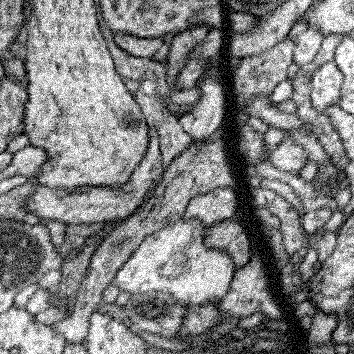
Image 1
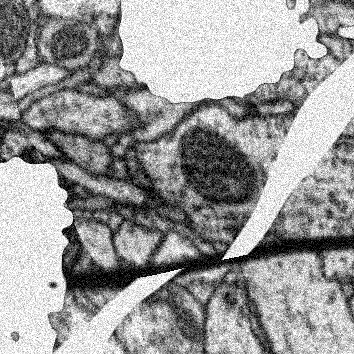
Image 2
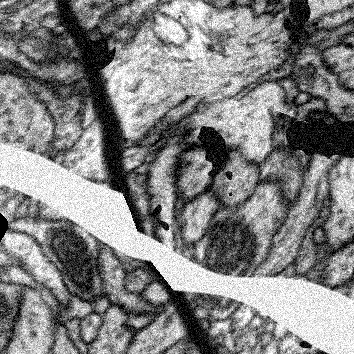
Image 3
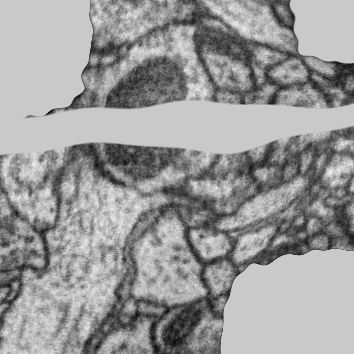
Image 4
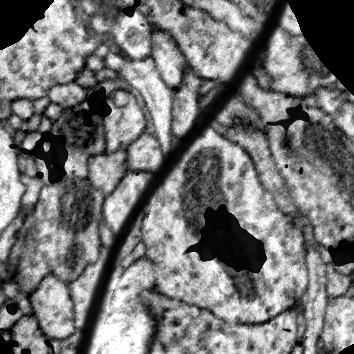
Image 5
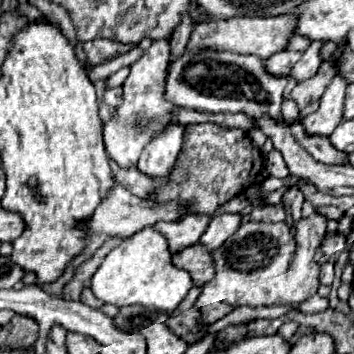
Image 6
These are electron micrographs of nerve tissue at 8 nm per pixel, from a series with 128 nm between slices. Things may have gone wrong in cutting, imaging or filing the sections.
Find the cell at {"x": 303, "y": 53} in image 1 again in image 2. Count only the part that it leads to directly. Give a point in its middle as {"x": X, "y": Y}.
{"x": 66, "y": 111}

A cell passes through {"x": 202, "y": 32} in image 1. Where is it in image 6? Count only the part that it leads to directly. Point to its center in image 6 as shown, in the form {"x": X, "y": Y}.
{"x": 143, "y": 113}

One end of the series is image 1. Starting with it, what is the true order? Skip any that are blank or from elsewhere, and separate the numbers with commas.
1, 6, 3, 4, 2, 5

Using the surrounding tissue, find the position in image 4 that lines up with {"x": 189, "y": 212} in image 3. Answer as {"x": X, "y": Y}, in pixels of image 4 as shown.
{"x": 238, "y": 243}

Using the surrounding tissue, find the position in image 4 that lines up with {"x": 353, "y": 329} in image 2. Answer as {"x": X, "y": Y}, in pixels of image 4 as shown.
{"x": 5, "y": 324}

